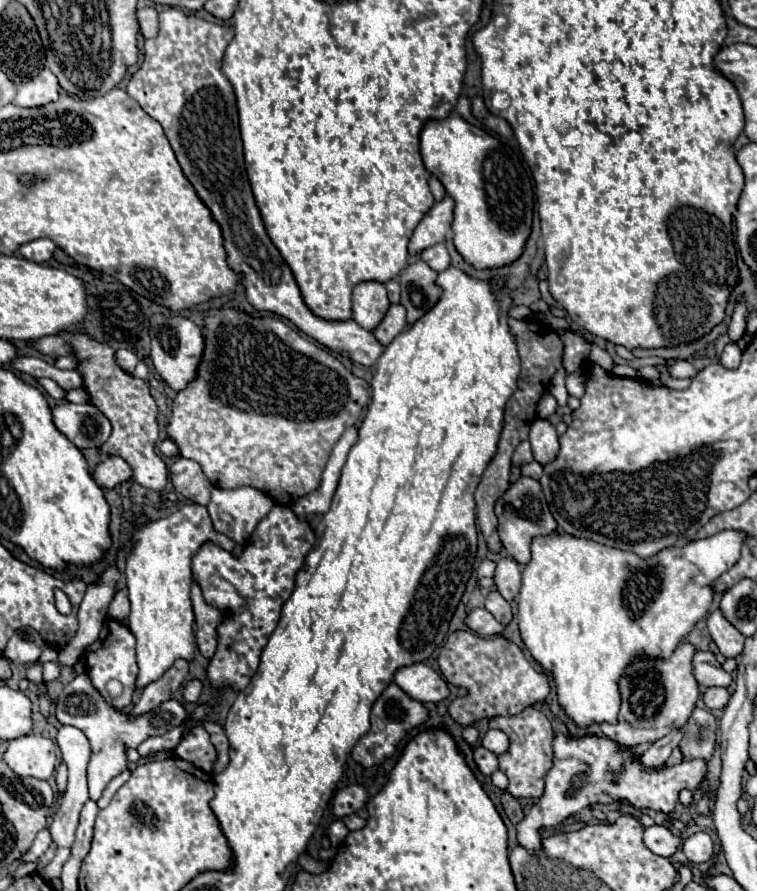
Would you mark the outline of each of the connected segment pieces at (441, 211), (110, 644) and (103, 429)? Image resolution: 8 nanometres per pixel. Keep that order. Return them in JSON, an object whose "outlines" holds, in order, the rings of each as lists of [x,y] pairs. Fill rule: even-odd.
{"outlines":[[[[445,197],[443,201],[431,207],[431,211],[421,219],[421,223],[413,231],[413,237],[409,241],[409,255],[417,255],[427,247],[445,241],[453,221],[453,205],[453,199]]],[[[105,619],[97,643],[87,647],[85,657],[87,657],[87,675],[93,683],[93,687],[103,695],[103,699],[107,699],[107,703],[111,703],[111,707],[115,707],[117,711],[125,711],[127,705],[131,705],[131,697],[133,697],[133,691],[135,691],[135,679],[137,679],[137,671],[139,671],[135,667],[135,637],[131,635],[131,631],[127,631],[127,625],[123,625],[115,619]],[[109,679],[119,679],[123,683],[125,691],[123,691],[121,697],[113,699],[107,693],[105,683]]],[[[61,403],[53,409],[55,427],[79,449],[99,449],[111,435],[109,419],[91,403]]]]}

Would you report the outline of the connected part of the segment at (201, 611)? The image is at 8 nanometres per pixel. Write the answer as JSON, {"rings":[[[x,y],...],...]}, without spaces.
{"rings":[[[197,581],[191,585],[191,601],[193,601],[193,613],[197,623],[197,647],[203,657],[211,659],[217,649],[217,625],[223,619],[223,613],[211,605],[205,603],[201,587]]]}

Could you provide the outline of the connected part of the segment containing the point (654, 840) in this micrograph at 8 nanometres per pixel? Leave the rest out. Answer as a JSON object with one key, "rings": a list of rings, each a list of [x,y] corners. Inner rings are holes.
{"rings":[[[667,825],[647,827],[643,837],[645,837],[647,849],[651,849],[655,855],[661,855],[661,857],[671,857],[681,845],[681,839],[673,835]]]}

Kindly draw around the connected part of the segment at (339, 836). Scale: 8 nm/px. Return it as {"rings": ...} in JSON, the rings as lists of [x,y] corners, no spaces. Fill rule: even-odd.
{"rings":[[[339,819],[339,821],[335,821],[335,823],[327,829],[327,835],[329,835],[329,839],[331,839],[331,845],[333,845],[333,847],[341,845],[341,843],[345,841],[347,833],[349,833],[349,829],[345,827],[345,823],[343,823],[341,819]]]}

